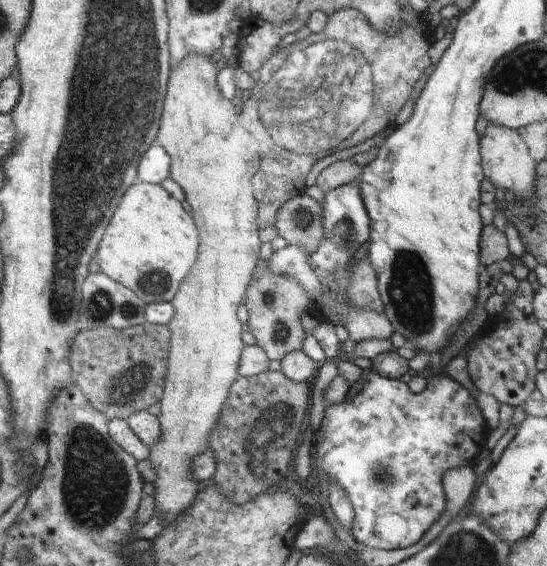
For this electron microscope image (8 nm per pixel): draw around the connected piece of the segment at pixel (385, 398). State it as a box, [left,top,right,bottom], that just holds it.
[312,368,488,550]

